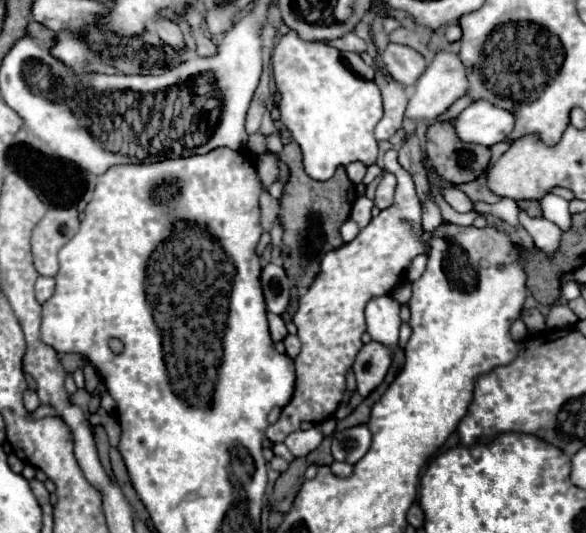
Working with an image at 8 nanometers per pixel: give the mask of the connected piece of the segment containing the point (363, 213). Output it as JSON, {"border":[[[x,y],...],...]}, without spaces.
{"border":[[[365,195],[359,197],[353,205],[353,211],[351,211],[351,219],[359,225],[359,227],[365,227],[369,221],[371,221],[371,207],[373,207],[373,201],[367,199]]]}

